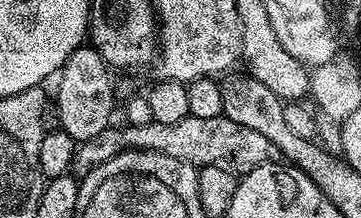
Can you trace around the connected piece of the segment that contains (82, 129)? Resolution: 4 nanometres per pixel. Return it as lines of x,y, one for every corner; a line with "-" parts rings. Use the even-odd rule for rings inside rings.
90,44
76,48
69,56
69,60
65,60
65,64
59,69
57,75
59,87
56,88
55,94
53,90
53,104
59,109
61,129
77,144
85,140
93,140
93,136
105,132
105,128
112,125
111,113
115,110
115,86
111,83
110,73
112,74
112,71
109,69
107,61

